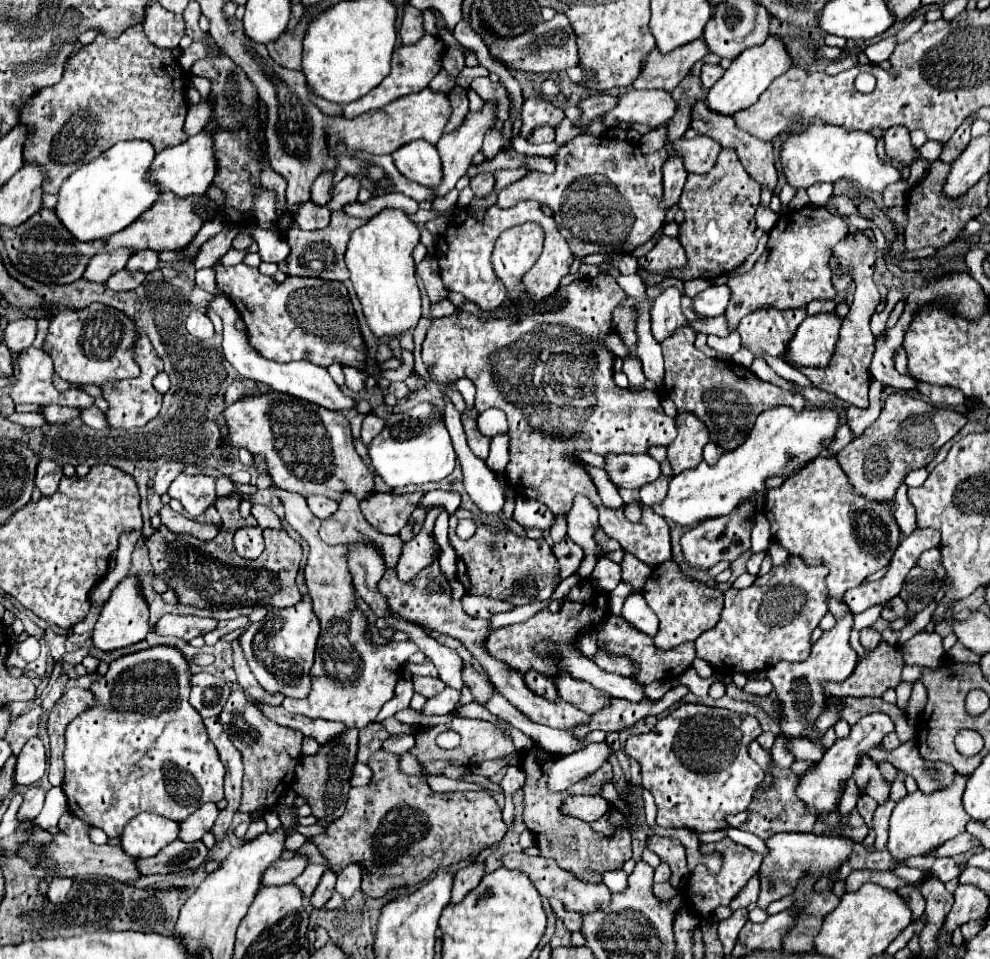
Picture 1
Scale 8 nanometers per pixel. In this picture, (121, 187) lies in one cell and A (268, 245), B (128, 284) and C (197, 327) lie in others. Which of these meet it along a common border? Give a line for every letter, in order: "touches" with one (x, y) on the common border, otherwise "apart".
A: apart
B: apart
C: apart

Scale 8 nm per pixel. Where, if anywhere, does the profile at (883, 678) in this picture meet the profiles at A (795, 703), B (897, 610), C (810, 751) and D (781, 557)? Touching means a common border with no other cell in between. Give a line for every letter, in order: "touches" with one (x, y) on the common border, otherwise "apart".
A: touches (838, 682)
B: apart
C: apart
D: apart

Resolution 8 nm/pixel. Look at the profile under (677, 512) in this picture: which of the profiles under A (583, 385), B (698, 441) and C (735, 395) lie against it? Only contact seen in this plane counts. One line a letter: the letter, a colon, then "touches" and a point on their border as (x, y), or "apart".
A: touches (658, 514)
B: touches (689, 469)
C: touches (758, 417)

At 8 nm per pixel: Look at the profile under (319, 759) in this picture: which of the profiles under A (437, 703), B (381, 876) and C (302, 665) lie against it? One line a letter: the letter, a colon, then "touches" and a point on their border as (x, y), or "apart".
A: apart
B: touches (344, 808)
C: apart

